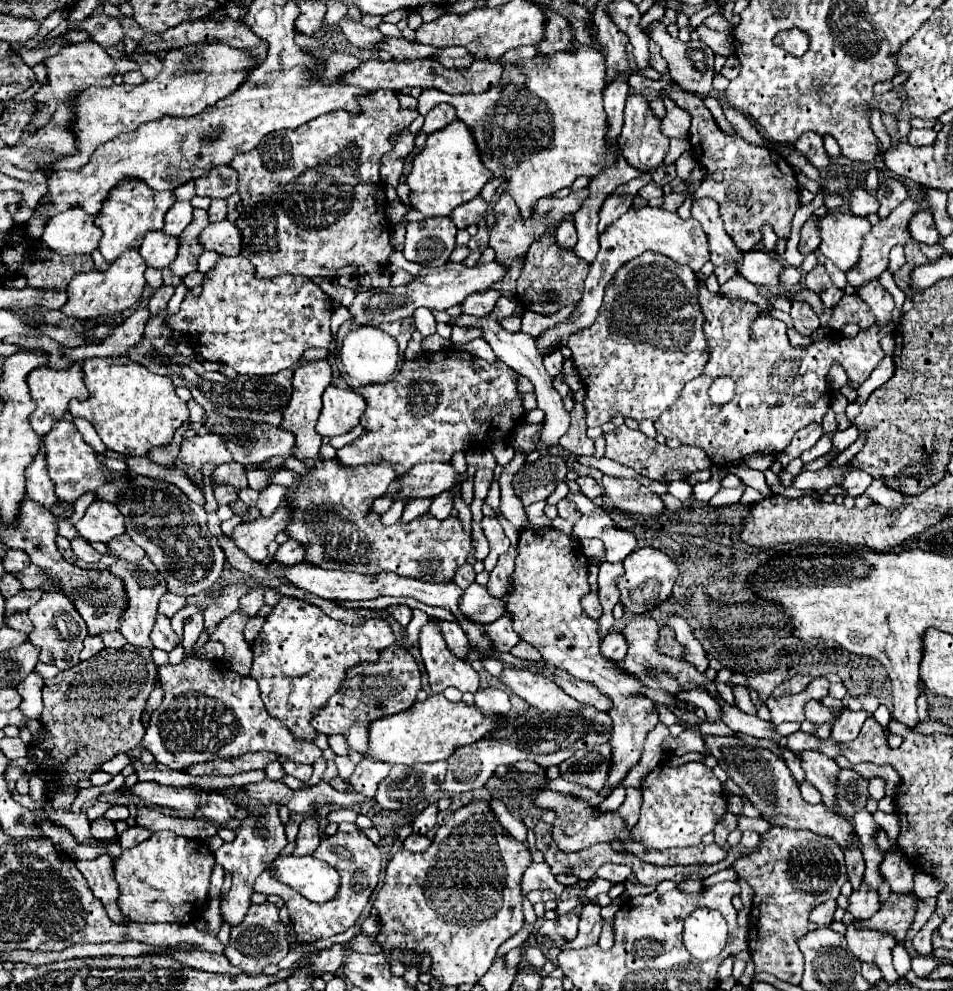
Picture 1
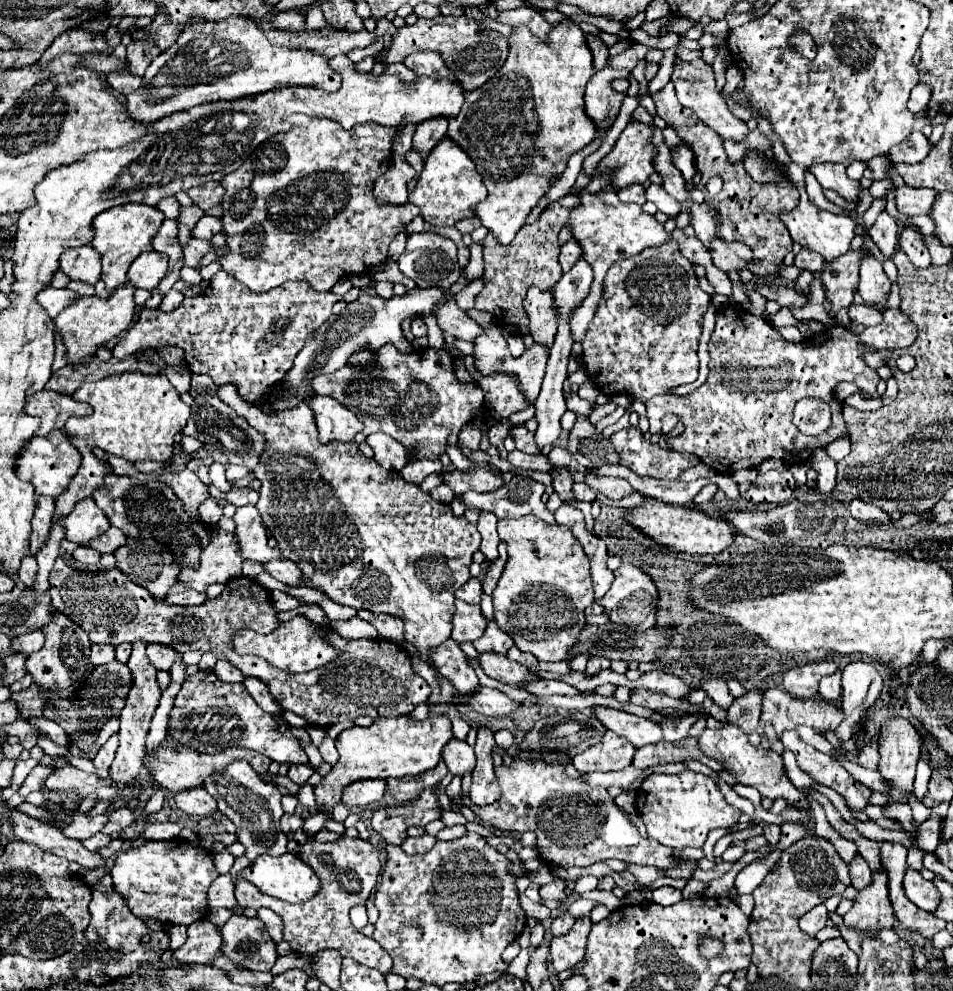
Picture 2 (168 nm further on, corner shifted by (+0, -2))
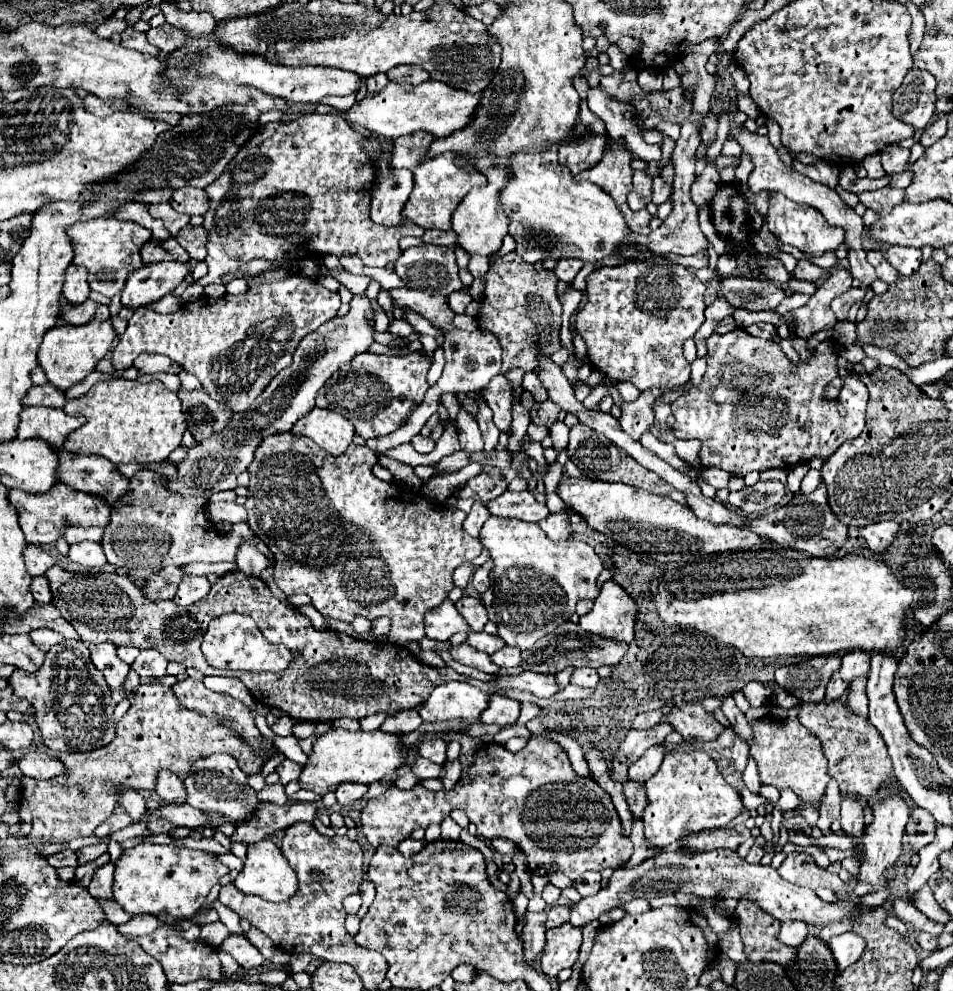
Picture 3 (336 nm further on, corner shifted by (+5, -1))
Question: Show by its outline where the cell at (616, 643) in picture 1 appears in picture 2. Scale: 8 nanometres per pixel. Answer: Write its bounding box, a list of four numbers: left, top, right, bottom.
[587,656,611,674]

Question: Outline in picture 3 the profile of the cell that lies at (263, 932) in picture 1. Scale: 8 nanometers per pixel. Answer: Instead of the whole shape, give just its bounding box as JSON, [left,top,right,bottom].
[222,935,264,971]

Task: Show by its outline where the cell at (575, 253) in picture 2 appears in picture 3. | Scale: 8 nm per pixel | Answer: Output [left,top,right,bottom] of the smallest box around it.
[554,259,584,283]

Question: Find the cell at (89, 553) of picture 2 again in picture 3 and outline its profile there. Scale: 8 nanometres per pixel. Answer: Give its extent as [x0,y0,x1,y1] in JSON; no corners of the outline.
[70,541,106,567]

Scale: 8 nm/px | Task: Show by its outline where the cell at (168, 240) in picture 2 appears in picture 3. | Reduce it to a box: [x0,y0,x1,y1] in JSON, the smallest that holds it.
[140,243,170,263]

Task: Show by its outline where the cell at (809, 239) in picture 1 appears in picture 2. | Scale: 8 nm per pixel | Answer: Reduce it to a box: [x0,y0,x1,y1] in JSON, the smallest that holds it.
[795,248,825,272]

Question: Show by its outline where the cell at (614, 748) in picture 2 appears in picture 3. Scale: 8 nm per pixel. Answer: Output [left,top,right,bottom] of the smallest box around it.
[612,721,674,783]

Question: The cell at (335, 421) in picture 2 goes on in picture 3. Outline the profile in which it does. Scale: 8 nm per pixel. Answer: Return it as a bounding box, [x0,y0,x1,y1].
[290,407,354,457]

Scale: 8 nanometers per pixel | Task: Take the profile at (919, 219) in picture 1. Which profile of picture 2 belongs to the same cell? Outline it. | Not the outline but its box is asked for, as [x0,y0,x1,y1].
[899,226,931,268]

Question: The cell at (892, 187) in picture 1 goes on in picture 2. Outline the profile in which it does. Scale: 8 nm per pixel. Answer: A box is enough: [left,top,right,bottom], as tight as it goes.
[867,210,899,258]

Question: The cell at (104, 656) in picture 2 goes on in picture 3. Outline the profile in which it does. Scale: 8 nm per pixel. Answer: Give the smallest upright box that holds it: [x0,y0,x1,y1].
[90,643,130,689]

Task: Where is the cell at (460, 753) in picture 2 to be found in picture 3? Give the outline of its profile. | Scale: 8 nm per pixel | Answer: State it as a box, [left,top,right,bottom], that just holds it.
[418,739,446,765]

